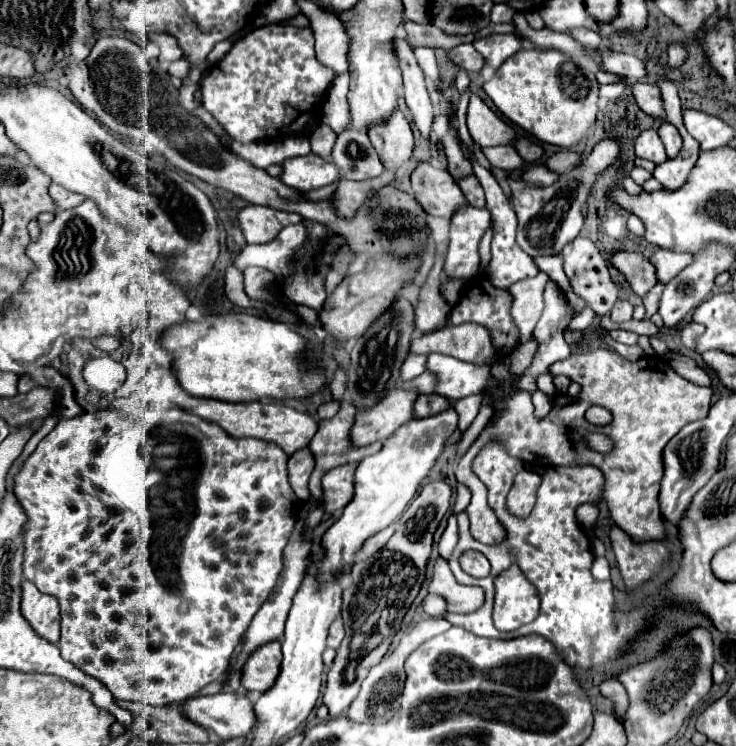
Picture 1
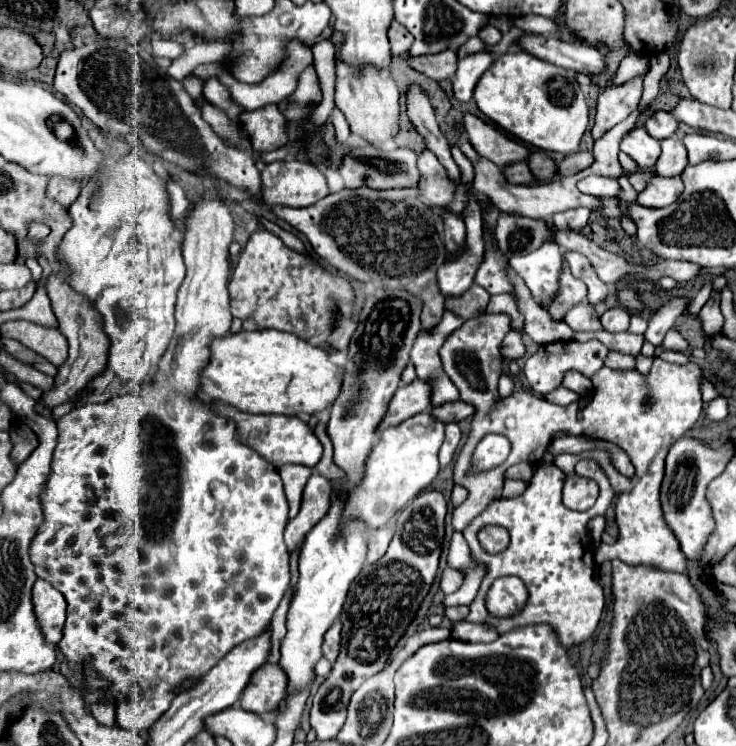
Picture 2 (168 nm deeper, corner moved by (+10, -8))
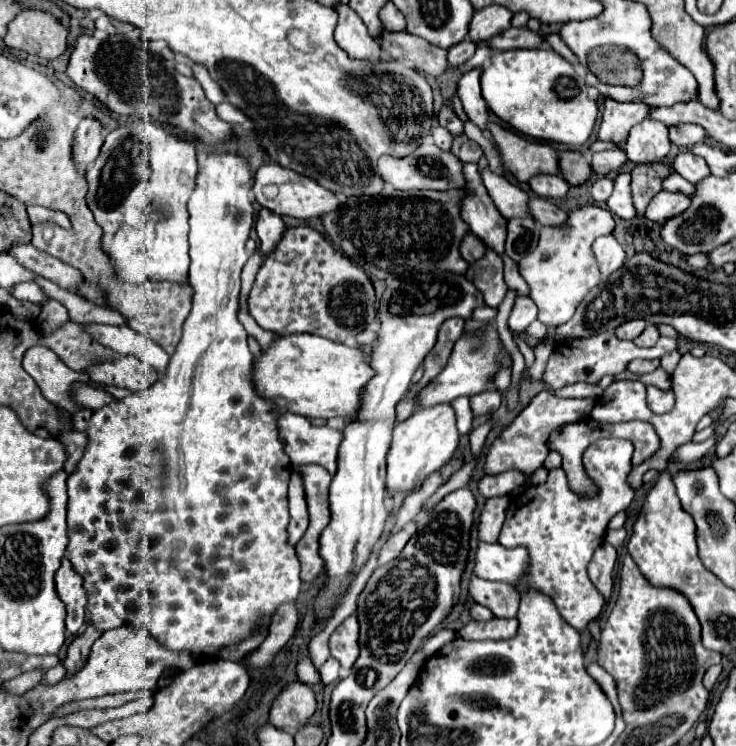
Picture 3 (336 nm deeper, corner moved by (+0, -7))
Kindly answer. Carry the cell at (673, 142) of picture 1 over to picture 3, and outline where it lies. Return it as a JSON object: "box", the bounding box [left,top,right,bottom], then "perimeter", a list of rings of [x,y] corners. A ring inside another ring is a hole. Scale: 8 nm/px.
{"box":[672,151,710,183],"perimeter":[[[690,151],[678,153],[672,167],[674,167],[676,173],[680,173],[680,175],[682,175],[686,181],[690,181],[690,183],[700,183],[704,177],[710,175],[710,169],[708,169],[706,161],[700,159],[700,157],[696,157],[696,155],[690,153]]]}

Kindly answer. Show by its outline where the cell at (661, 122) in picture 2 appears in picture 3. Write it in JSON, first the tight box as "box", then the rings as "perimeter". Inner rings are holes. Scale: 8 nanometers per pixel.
{"box":[670,125,706,147],"perimeter":[[[676,125],[670,129],[670,141],[678,147],[692,147],[696,143],[702,143],[706,139],[706,131],[698,125]]]}

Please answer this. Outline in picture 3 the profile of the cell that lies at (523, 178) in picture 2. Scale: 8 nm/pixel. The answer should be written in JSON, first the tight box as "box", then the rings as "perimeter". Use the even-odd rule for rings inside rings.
{"box":[528,175,570,199],"perimeter":[[[536,175],[528,185],[536,195],[546,199],[562,199],[570,189],[568,181],[564,181],[564,177],[560,175]]]}

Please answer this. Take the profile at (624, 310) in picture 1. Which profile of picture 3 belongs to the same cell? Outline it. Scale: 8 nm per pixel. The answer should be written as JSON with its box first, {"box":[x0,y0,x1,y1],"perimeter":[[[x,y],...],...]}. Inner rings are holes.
{"box":[616,319,646,341],"perimeter":[[[642,319],[628,321],[628,323],[624,323],[624,325],[620,325],[620,327],[616,329],[616,337],[618,337],[618,339],[628,339],[628,341],[632,341],[632,339],[636,339],[636,337],[644,331],[644,327],[646,327],[646,323],[644,323]]]}

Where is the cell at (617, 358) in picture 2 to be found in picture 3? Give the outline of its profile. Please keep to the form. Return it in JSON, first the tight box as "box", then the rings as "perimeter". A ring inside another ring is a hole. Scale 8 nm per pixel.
{"box":[628,359,660,375],"perimeter":[[[654,359],[654,361],[632,361],[632,363],[628,365],[628,369],[630,369],[632,373],[636,373],[636,375],[644,375],[644,373],[652,373],[658,365],[660,365],[658,359]]]}

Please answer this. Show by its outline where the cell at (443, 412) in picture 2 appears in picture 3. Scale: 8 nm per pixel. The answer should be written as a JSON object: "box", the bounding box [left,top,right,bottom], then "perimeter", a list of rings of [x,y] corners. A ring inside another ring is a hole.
{"box":[470,389,502,415],"perimeter":[[[488,389],[482,391],[474,397],[470,397],[470,405],[474,415],[486,415],[486,413],[494,413],[502,403],[502,391],[498,389]]]}

